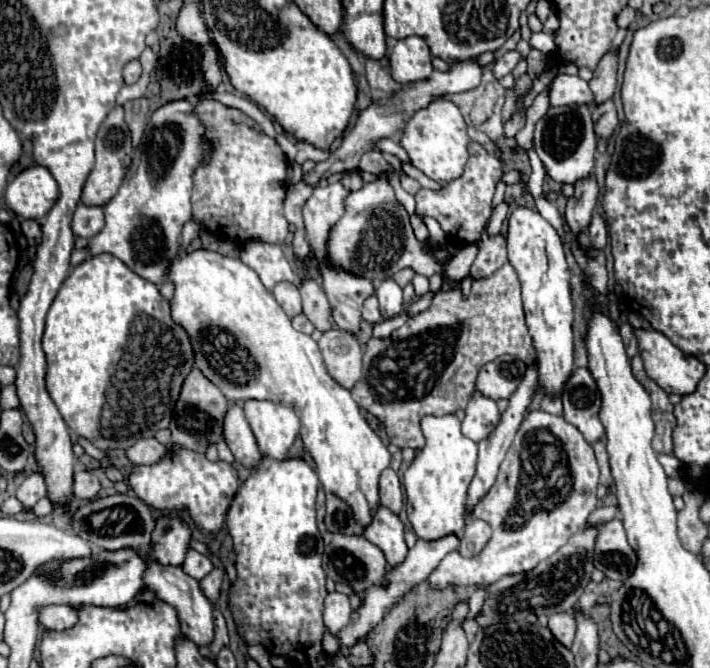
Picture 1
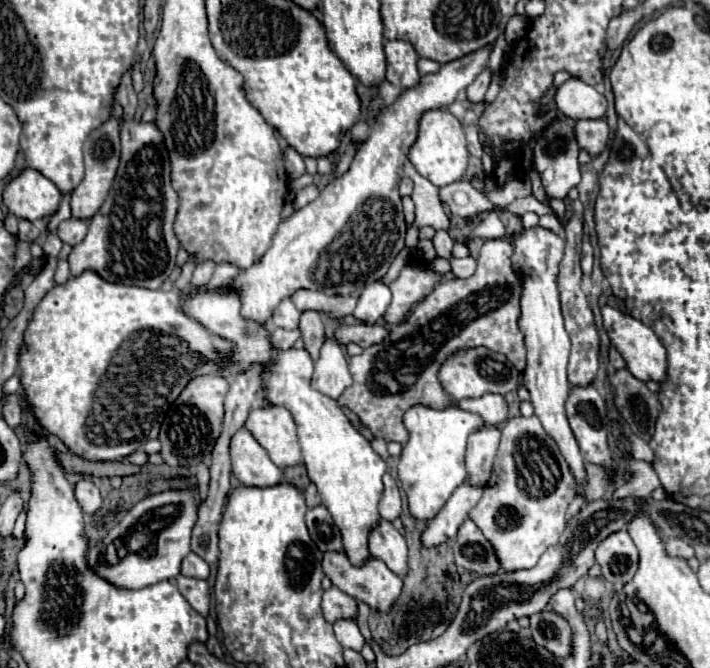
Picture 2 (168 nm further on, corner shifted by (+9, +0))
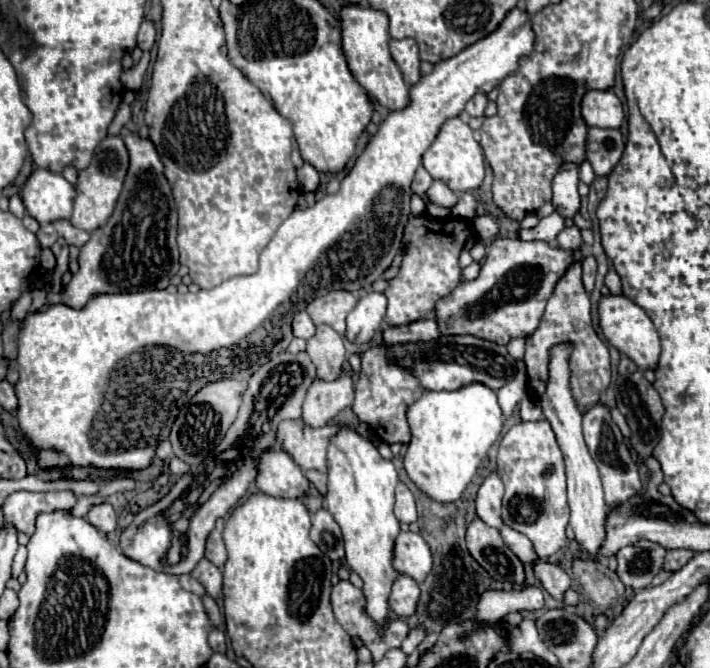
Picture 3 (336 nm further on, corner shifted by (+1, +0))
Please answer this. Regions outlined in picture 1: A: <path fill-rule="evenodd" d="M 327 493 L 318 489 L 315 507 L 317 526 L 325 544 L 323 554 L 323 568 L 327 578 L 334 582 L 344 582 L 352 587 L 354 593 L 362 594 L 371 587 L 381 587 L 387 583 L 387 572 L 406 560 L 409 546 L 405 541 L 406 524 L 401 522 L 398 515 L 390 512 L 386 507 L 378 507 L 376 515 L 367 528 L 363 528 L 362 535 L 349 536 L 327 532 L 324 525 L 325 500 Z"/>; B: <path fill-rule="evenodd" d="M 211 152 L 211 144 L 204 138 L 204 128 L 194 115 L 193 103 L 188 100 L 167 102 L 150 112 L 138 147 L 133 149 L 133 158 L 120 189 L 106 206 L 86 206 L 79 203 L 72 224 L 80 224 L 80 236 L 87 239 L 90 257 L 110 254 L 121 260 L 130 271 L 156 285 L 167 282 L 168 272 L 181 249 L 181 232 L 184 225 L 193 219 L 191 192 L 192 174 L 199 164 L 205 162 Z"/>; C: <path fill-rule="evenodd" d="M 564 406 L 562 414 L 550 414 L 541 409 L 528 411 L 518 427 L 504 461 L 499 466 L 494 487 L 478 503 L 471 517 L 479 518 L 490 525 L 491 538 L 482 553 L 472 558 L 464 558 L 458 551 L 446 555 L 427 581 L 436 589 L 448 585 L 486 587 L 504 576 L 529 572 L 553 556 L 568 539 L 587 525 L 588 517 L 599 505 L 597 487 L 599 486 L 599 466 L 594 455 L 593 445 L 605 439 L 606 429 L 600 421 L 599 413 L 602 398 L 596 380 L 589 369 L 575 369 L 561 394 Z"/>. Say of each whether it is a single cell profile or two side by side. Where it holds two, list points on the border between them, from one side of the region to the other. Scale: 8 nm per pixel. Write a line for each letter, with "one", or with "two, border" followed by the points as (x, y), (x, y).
A: two, border (362, 535), (381, 551), (390, 567)
B: two, border (103, 207), (104, 225), (97, 233), (87, 239)
C: two, border (562, 414), (582, 437), (592, 445)

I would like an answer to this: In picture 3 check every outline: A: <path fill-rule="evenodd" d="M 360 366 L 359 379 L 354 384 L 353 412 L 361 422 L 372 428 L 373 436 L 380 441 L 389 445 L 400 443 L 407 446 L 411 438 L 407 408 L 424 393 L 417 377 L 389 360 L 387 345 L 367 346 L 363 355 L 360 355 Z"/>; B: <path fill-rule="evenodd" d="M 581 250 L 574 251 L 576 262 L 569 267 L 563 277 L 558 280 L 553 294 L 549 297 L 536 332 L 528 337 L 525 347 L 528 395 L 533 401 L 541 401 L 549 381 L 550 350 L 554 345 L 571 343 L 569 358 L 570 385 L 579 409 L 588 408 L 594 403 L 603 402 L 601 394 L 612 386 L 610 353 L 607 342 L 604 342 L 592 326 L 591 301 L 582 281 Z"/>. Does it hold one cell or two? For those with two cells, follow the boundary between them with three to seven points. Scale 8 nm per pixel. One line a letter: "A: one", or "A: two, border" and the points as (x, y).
A: one
B: one

